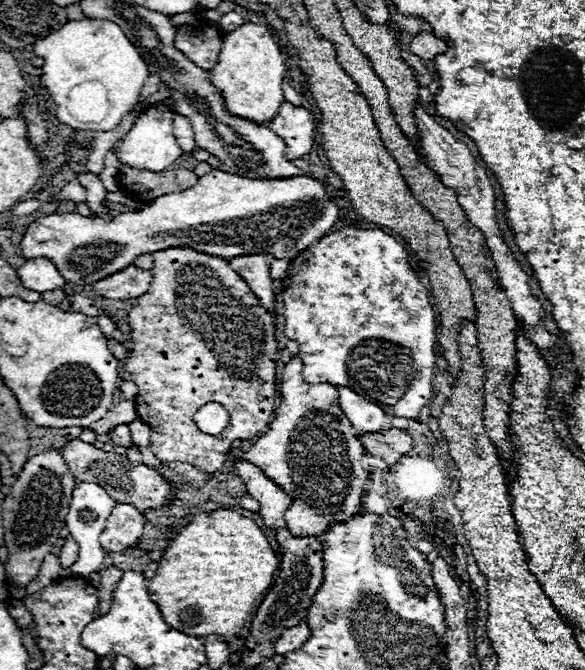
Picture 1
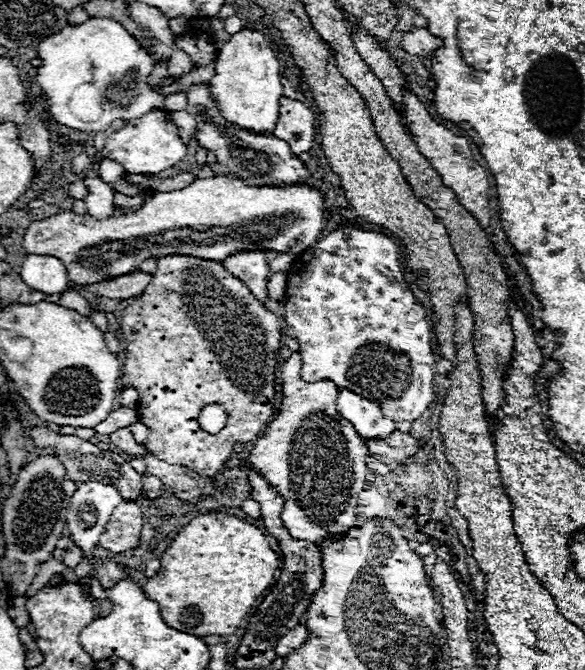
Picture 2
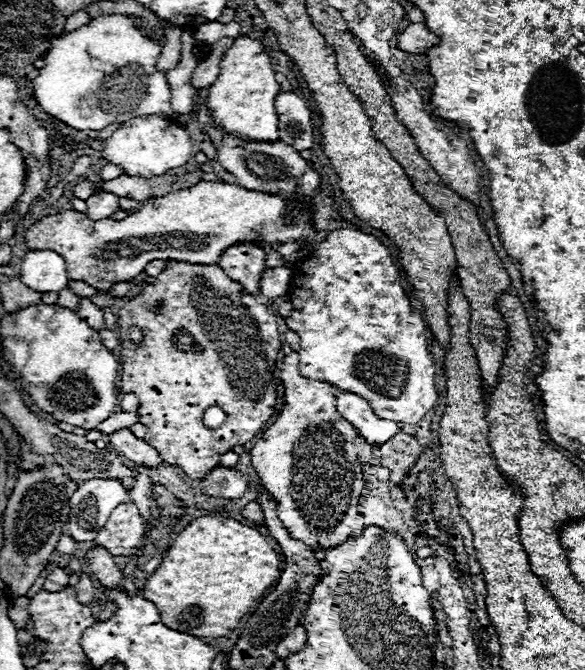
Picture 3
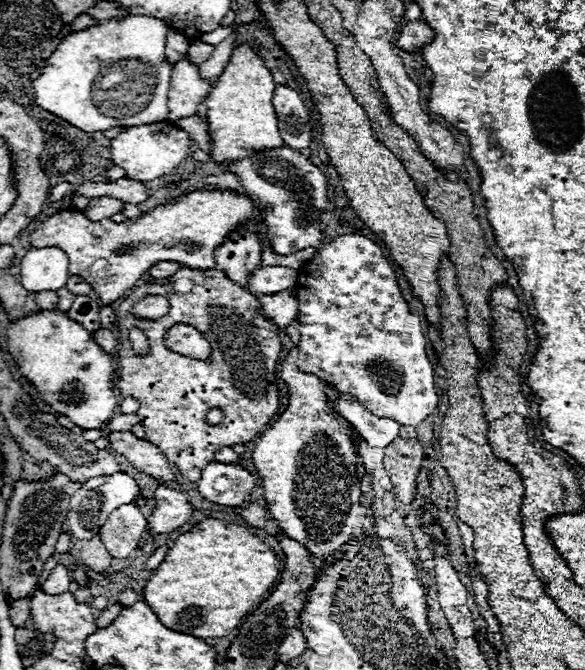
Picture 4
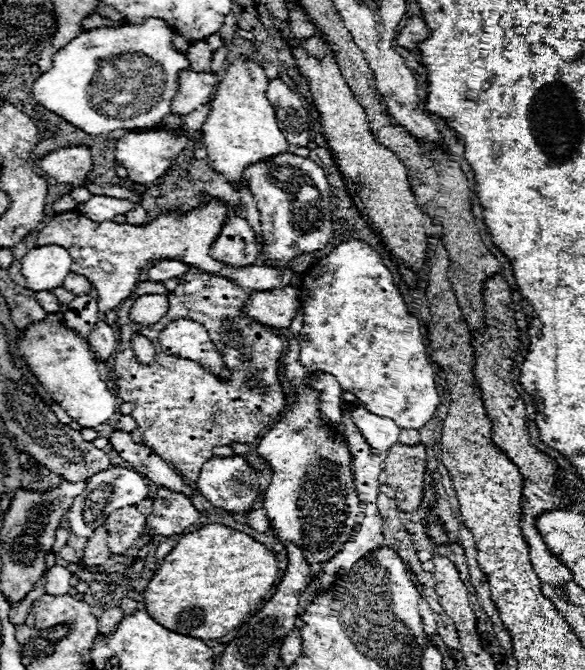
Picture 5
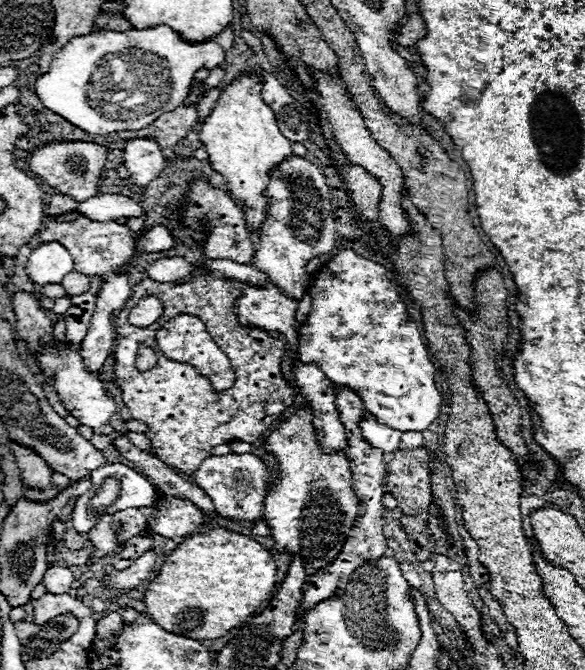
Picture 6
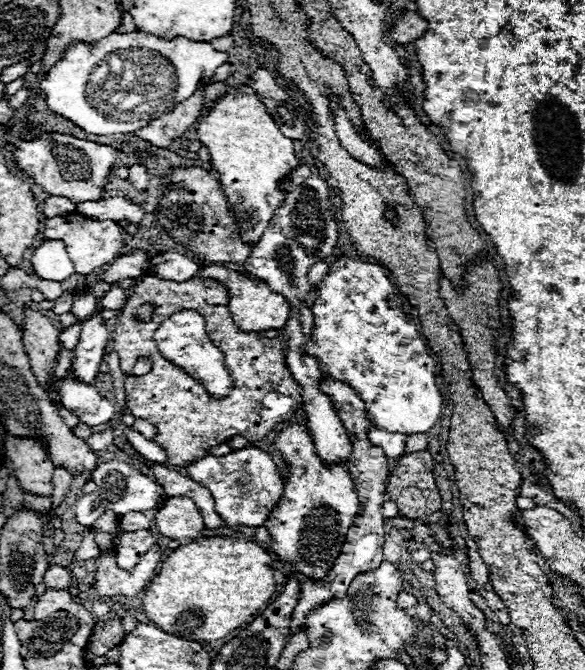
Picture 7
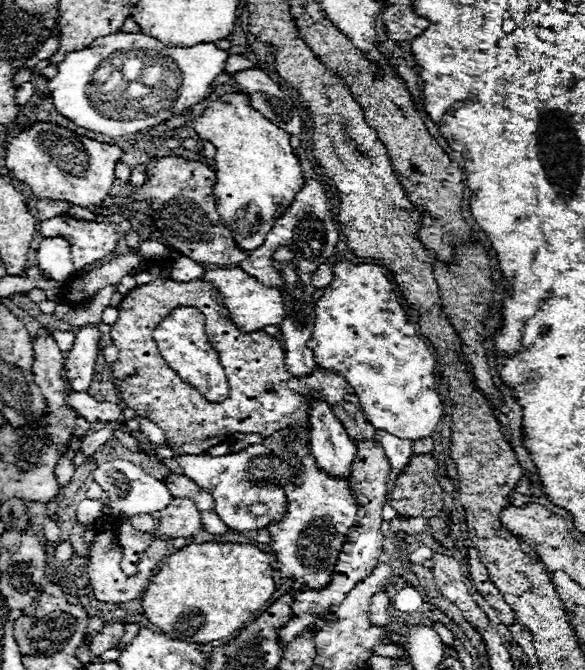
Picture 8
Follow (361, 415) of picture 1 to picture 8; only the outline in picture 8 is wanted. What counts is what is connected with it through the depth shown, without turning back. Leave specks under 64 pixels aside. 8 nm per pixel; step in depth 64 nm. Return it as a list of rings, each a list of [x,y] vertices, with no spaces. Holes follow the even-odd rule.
[[[388,432],[376,434],[374,440],[386,450],[386,456],[388,456],[394,472],[400,472],[412,456],[412,442],[406,438],[398,438],[394,434],[388,434]]]

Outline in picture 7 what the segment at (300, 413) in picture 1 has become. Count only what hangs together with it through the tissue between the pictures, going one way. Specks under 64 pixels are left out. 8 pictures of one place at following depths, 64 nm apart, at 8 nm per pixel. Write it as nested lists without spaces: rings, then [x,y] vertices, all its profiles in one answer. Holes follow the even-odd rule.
[[[216,264],[200,268],[200,272],[196,276],[214,278],[214,280],[226,284],[226,288],[230,290],[232,320],[234,320],[234,324],[238,324],[238,328],[242,328],[246,332],[250,332],[250,330],[284,330],[286,322],[290,320],[290,304],[286,302],[286,298],[282,294],[274,292],[266,282],[254,282],[248,276],[242,276],[240,272],[226,270]],[[294,422],[282,428],[274,438],[274,448],[282,454],[288,476],[284,480],[282,500],[276,502],[264,522],[272,538],[272,552],[276,552],[280,560],[296,566],[306,578],[320,580],[334,566],[346,542],[346,532],[360,512],[358,494],[354,492],[346,462],[326,466],[318,458],[306,422]]]

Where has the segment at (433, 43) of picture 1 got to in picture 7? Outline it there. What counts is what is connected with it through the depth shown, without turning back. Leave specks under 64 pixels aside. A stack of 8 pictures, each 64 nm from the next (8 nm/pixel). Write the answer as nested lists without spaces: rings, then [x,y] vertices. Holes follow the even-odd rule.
[[[402,12],[394,18],[390,38],[398,44],[410,44],[428,30],[428,22],[418,12]]]

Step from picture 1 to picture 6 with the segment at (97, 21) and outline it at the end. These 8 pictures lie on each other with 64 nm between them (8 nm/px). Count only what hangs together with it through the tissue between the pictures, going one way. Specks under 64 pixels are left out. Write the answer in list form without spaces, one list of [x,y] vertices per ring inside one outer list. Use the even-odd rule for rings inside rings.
[[[158,24],[146,30],[130,28],[128,32],[98,30],[70,40],[54,56],[50,70],[36,80],[34,92],[48,110],[56,112],[70,124],[78,126],[88,134],[106,136],[110,132],[120,132],[120,130],[142,130],[150,126],[154,120],[158,120],[162,114],[172,112],[184,102],[188,94],[188,86],[194,78],[194,72],[200,66],[216,68],[222,62],[224,62],[224,50],[212,38],[208,38],[206,42],[186,42],[178,36],[178,32],[174,32],[166,24]],[[108,54],[126,54],[126,70],[98,70],[98,76],[92,74],[94,68],[98,66],[98,60],[102,60],[102,56],[108,56]],[[112,72],[122,72],[122,80],[110,80]]]

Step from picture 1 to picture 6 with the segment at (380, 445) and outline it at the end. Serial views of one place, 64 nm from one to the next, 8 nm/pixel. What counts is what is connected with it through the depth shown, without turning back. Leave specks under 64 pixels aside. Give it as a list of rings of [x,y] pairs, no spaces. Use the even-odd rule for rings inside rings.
[[[426,448],[416,450],[396,450],[394,458],[386,464],[386,492],[392,492],[392,496],[398,500],[398,510],[404,514],[422,514],[430,506],[430,468],[428,468],[428,452]]]

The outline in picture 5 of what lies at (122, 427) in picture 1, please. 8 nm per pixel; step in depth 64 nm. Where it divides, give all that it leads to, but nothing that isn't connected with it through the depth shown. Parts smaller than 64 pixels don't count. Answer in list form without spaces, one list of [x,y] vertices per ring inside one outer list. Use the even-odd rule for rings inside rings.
[[[112,432],[110,434],[112,448],[134,466],[136,472],[142,472],[146,478],[150,478],[156,486],[174,488],[176,492],[182,492],[186,496],[192,496],[190,486],[176,474],[176,470],[162,460],[150,446],[136,444],[128,432]]]

